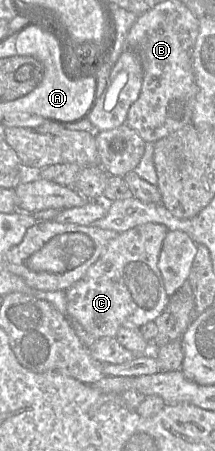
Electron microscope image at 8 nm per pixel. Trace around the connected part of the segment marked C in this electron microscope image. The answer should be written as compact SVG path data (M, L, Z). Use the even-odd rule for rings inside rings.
M146 223L138 225L132 229L129 229L123 233L118 234L117 237L115 237L108 243L107 247L105 248L99 259L87 269L86 273L79 281L74 283L66 291L65 314L72 323L73 327L75 325L79 325L95 338L116 337L117 332L121 327L140 328L146 323L156 320L156 318L164 311L170 299L170 297L167 295L165 291L162 275L158 267L158 259L160 256L160 251L167 232L168 229L166 228L165 225L158 223Z

